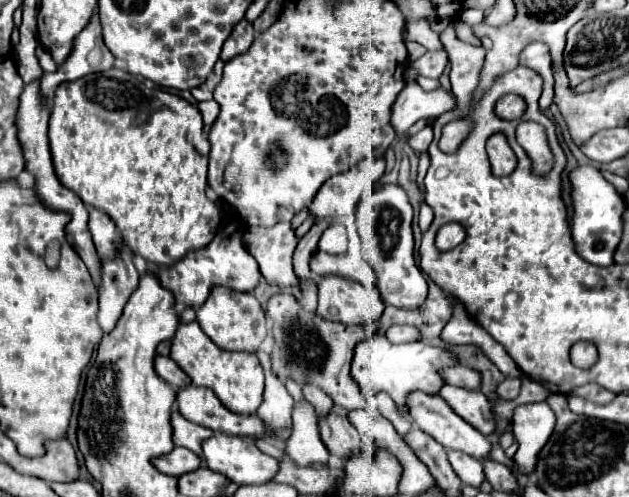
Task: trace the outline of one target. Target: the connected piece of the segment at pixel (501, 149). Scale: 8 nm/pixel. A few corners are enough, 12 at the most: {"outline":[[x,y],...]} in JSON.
{"outline":[[503,135],[487,141],[493,173],[509,175],[517,165]]}

